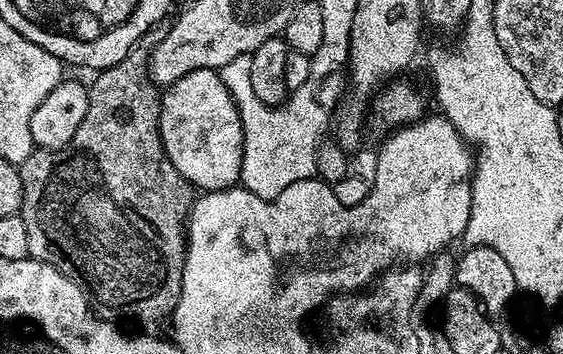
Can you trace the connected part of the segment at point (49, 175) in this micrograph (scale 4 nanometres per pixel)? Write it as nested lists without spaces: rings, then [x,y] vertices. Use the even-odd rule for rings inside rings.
[[[168,18],[160,19],[115,65],[98,70],[97,80],[88,84],[89,104],[87,105],[87,117],[75,129],[75,137],[66,147],[60,147],[58,151],[46,151],[35,149],[24,161],[19,164],[21,180],[23,181],[23,205],[19,212],[23,225],[27,225],[27,245],[32,258],[43,261],[55,269],[59,269],[61,275],[66,275],[79,289],[85,293],[85,298],[102,316],[113,321],[126,319],[130,325],[136,325],[141,315],[157,315],[157,311],[166,311],[172,316],[175,305],[181,296],[181,282],[183,281],[183,265],[185,264],[185,249],[187,246],[187,220],[189,210],[193,207],[195,198],[194,188],[180,175],[175,165],[171,163],[171,158],[164,151],[164,142],[160,137],[160,107],[161,98],[158,84],[154,83],[149,73],[149,56],[154,47],[171,33],[172,22]]]

